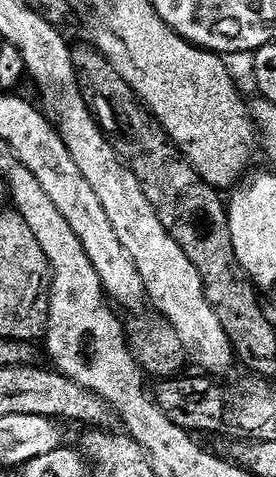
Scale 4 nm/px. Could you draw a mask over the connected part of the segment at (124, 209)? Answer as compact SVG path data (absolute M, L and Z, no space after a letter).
M61 92L57 96L57 116L61 119L61 122L59 121L59 131L66 142L67 150L73 155L87 181L91 182L91 186L98 192L99 200L114 224L115 233L117 233L124 250L131 254L137 270L144 280L148 299L151 298L153 303L159 304L160 313L171 321L186 345L195 346L197 358L204 367L202 369L215 376L222 375L221 372L225 371L233 360L235 362L235 346L228 327L219 318L218 312L214 310L210 302L207 301L206 290L198 267L187 258L183 248L171 238L169 231L159 222L157 211L153 209L152 202L147 198L147 194L141 185L141 179L123 159L122 153L115 147L112 139L101 131L101 125L97 123L86 97L82 96L77 92Z

